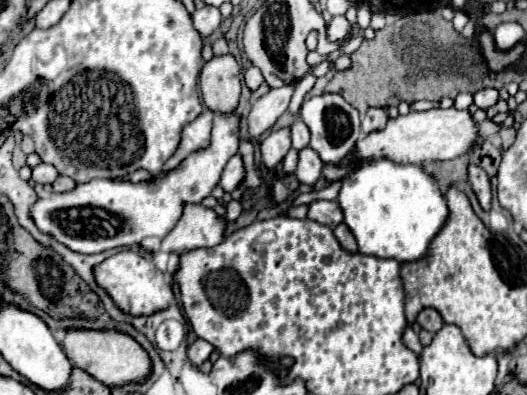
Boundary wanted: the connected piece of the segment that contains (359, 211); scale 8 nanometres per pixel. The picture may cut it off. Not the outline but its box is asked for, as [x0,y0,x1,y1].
[338,159,448,263]

